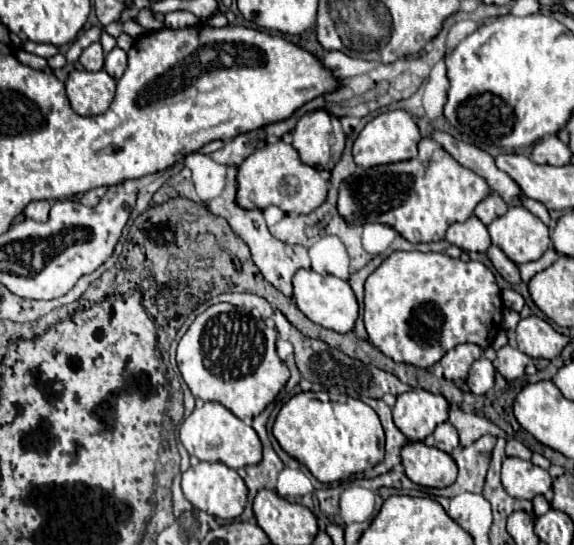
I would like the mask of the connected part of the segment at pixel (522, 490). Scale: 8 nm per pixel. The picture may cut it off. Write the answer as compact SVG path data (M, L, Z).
M506 457L502 463L502 485L508 495L516 499L534 499L538 493L546 493L550 489L550 475L548 471L532 465L530 461L518 459L518 457Z

